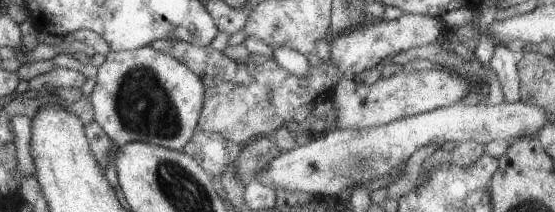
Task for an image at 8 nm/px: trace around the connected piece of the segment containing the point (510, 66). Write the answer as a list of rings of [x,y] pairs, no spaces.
[[[495,44],[495,53],[493,53],[489,65],[497,72],[497,77],[505,95],[504,102],[520,102],[520,77],[517,71],[519,58],[520,56],[509,51],[506,45]]]

